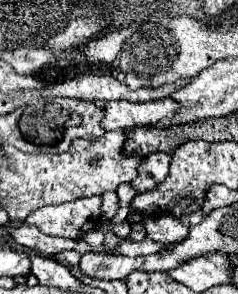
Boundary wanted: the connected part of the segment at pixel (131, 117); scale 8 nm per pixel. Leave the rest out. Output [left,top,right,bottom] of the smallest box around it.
[101,97,177,131]

